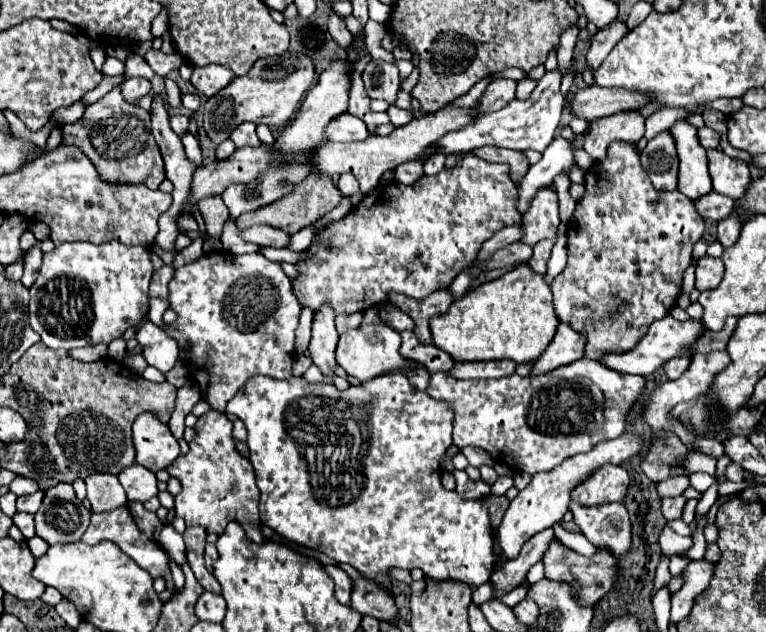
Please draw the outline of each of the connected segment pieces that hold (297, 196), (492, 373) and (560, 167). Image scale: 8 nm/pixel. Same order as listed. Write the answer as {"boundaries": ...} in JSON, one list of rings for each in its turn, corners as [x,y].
{"boundaries":[[[[310,175],[306,181],[302,181],[300,185],[296,185],[294,193],[282,197],[280,201],[274,201],[266,207],[260,207],[256,209],[254,213],[244,213],[236,219],[236,227],[238,229],[246,229],[250,225],[258,225],[258,223],[264,223],[264,225],[270,225],[270,227],[276,227],[276,229],[282,229],[286,233],[296,233],[300,231],[302,227],[306,227],[308,223],[314,223],[316,219],[320,219],[324,213],[332,211],[336,207],[336,187],[332,185],[332,179],[330,177],[318,177],[318,175]]],[[[512,359],[500,361],[476,361],[476,363],[456,363],[450,371],[458,379],[500,379],[516,371],[516,363]]],[[[562,137],[554,139],[550,143],[550,147],[546,147],[542,159],[530,167],[530,171],[518,185],[518,203],[516,203],[518,213],[520,215],[526,213],[526,209],[530,207],[538,189],[550,185],[558,173],[562,173],[562,171],[570,173],[570,169],[574,165],[576,165],[574,163],[574,145],[570,145]]]]}

